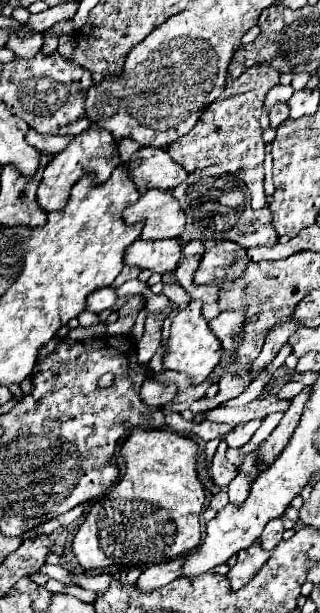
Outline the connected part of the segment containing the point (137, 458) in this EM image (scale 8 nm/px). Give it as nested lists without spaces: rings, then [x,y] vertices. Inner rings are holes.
[[[135,428],[123,442],[121,456],[125,460],[125,474],[115,488],[111,488],[89,508],[87,518],[73,540],[73,554],[87,572],[109,566],[137,566],[145,570],[159,562],[185,556],[201,542],[199,516],[205,502],[205,490],[195,472],[197,444],[191,438],[171,430]]]

